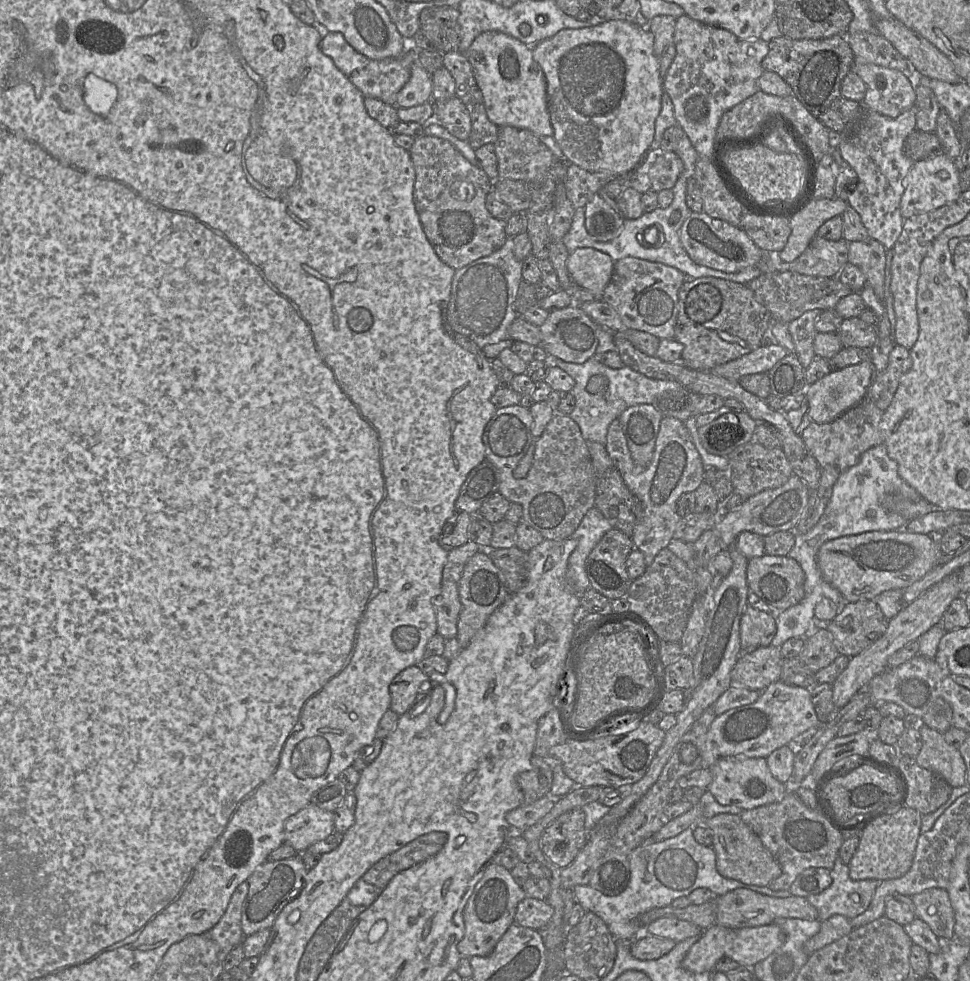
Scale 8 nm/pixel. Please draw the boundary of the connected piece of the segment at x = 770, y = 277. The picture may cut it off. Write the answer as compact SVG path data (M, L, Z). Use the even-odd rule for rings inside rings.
M771 271L762 273L747 286L767 308L773 321L789 324L807 311L834 309L840 299L853 290L837 277L814 277L793 271Z

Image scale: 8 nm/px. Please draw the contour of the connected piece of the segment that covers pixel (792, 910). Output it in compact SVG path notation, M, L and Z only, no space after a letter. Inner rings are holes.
M735 889L724 895L715 897L715 924L728 929L743 929L772 924L780 918L795 918L802 920L818 919L818 912L807 898L791 895L786 898L767 896L753 890Z

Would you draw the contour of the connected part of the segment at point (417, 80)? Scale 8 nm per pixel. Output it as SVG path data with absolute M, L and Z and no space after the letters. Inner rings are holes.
M416 62L408 82L399 91L395 106L409 108L431 101L433 82L431 74Z

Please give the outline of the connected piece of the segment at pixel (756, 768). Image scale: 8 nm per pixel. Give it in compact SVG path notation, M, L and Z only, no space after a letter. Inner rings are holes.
M728 756L720 758L710 768L712 781L707 791L721 805L751 810L781 801L788 793L787 784L778 781L770 772L766 758Z

